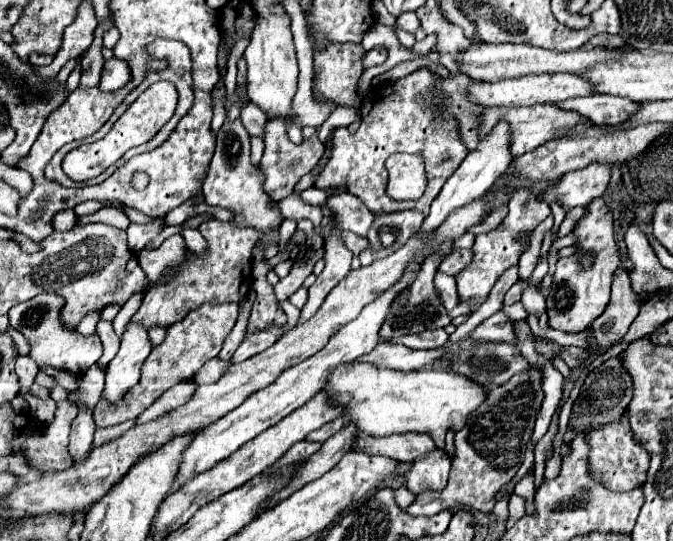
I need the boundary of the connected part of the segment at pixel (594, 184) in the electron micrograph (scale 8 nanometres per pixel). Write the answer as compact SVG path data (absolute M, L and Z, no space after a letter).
M592 163L590 167L570 171L564 175L556 187L550 187L540 193L546 203L560 203L564 209L572 209L576 205L586 205L590 199L602 197L608 181L610 181L610 163Z

